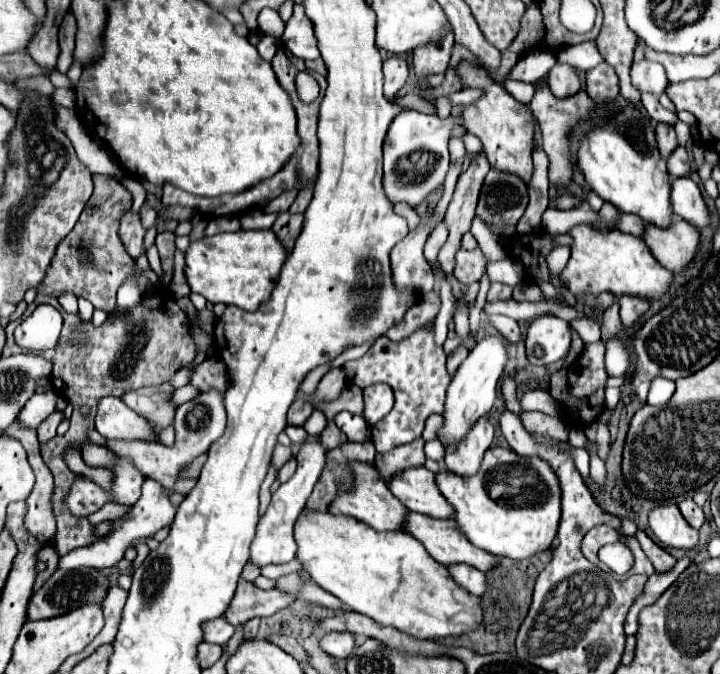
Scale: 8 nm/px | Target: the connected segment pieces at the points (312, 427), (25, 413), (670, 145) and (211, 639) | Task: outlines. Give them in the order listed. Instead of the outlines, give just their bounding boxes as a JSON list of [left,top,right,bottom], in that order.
[[303,409,327,437],[19,389,57,427],[655,125,677,159],[203,617,235,645]]

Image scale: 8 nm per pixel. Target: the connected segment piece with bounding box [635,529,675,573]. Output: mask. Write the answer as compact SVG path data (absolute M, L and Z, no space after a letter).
M637 531L635 533L637 541L641 543L641 549L645 551L645 555L651 559L653 567L657 573L663 573L663 571L669 571L673 565L675 565L675 557L671 553L667 553L663 547L659 547L655 541L649 539L649 535L645 531Z

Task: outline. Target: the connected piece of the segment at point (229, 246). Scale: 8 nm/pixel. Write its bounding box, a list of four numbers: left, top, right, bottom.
[185,229,287,311]

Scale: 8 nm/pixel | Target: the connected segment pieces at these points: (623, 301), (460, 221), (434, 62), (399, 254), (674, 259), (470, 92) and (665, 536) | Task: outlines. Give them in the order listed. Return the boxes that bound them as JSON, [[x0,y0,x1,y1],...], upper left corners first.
[[619,297,649,329],[439,153,491,275],[413,33,453,77],[391,201,437,293],[643,217,701,273],[449,89,483,105],[649,502,699,549]]

